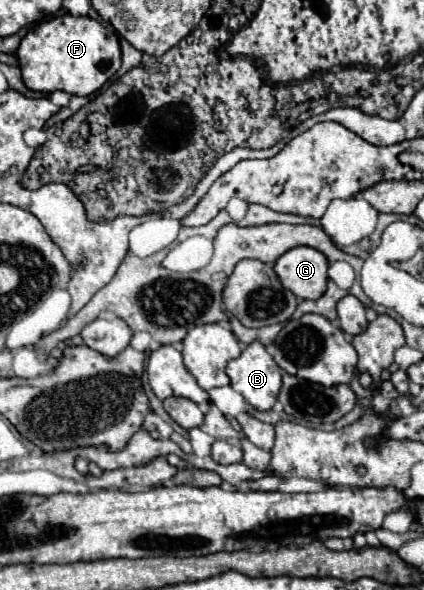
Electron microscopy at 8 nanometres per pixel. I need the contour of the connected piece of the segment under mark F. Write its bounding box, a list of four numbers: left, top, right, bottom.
[16,16,120,96]

